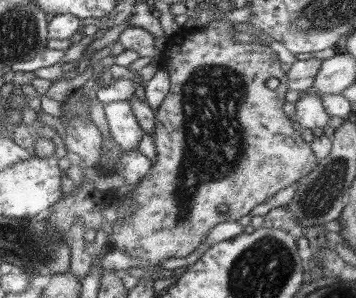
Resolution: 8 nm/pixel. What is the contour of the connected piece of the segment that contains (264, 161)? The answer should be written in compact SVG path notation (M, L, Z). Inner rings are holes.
M214 18L214 20L211 20L207 25L198 28L196 31L192 31L192 33L186 33L186 35L184 35L184 39L181 39L180 41L177 41L176 33L174 32L170 35L169 41L168 43L166 43L165 49L161 50L161 56L157 61L159 61L163 68L168 71L168 75L170 75L171 88L168 95L166 95L166 98L163 100L163 103L160 105L160 107L158 107L158 110L155 111L156 125L154 128L155 132L153 133L153 138L158 154L156 156L156 160L151 163L150 174L142 179L141 183L134 190L130 191L127 195L124 196L125 200L131 205L131 208L133 209L133 211L131 211L131 215L123 215L122 213L118 212L117 221L110 222L110 225L107 229L108 239L111 241L112 248L121 249L123 252L127 253L127 256L132 256L133 258L142 258L143 260L149 261L151 264L157 266L160 266L160 263L166 261L169 257L186 257L187 255L190 255L190 253L192 253L192 251L194 251L199 245L202 245L202 242L206 239L206 237L208 237L210 230L215 225L218 225L222 222L236 222L238 219L240 219L240 217L248 215L248 213L250 213L250 211L252 211L252 209L254 209L256 205L264 203L264 201L266 201L269 197L276 195L276 193L278 193L280 189L284 189L285 187L288 187L289 185L292 185L295 182L302 180L302 177L310 174L310 172L312 172L314 168L316 168L316 165L319 164L319 160L314 155L311 145L302 139L300 133L297 132L296 129L294 129L292 121L290 121L290 119L288 118L288 116L286 116L286 113L283 110L283 106L286 103L285 95L287 93L288 87L286 78L287 73L282 71L282 67L280 67L280 57L278 57L273 49L271 47L268 47L268 45L258 45L258 43L240 43L240 41L236 41L236 39L232 37L232 34L234 34L234 32L234 26L232 22L221 18ZM271 77L276 78L278 79L278 81L280 81L280 84L276 89L270 89L266 86L266 81L269 80ZM223 203L226 203L226 205L230 205L228 212L218 212L218 206L222 205Z

